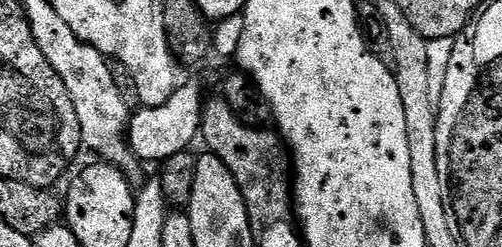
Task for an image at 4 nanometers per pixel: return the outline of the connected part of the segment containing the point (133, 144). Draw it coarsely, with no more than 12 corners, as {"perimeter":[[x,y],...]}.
{"perimeter":[[196,85],[164,106],[131,115],[130,148],[167,160],[199,139],[204,99]]}

